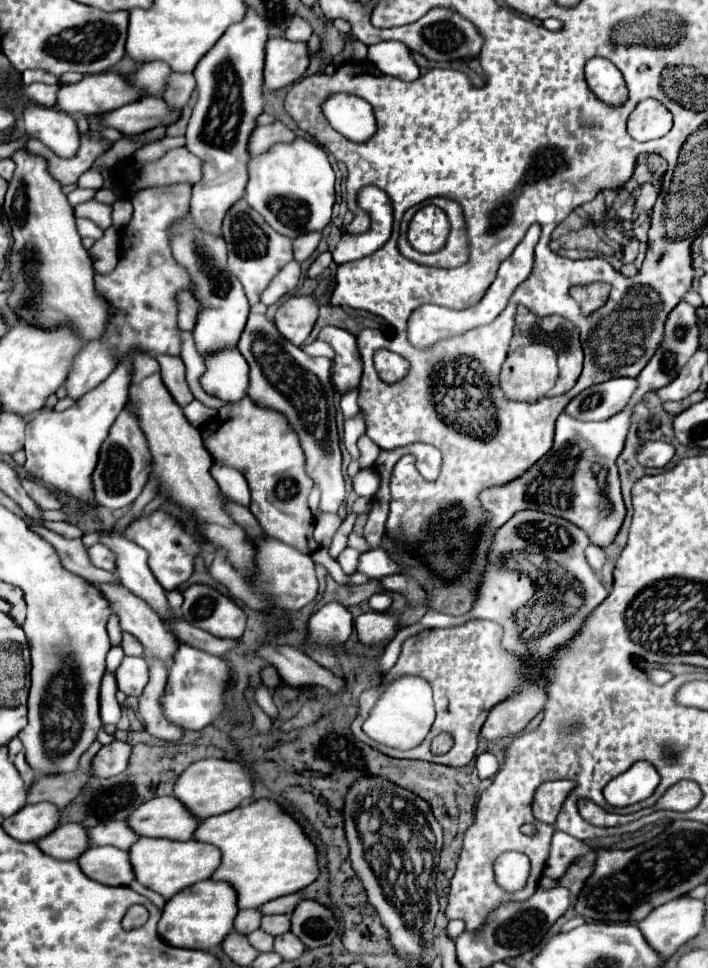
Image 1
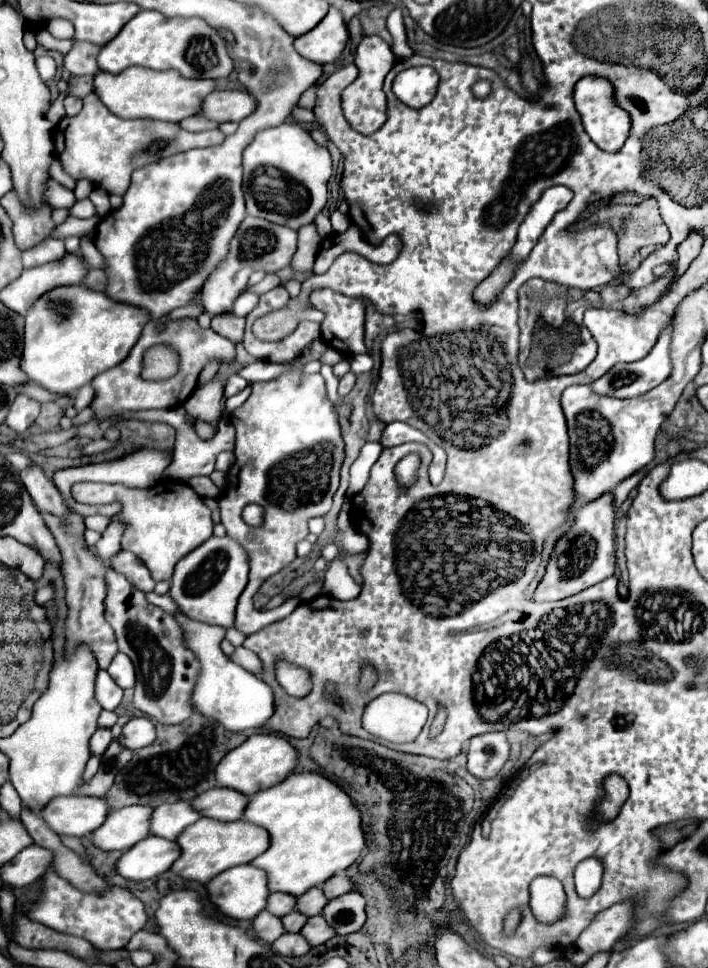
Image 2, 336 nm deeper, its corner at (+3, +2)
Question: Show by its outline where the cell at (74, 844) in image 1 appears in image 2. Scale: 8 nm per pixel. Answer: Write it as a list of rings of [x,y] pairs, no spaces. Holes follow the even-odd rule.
[[[145,806],[113,810],[105,824],[95,830],[93,844],[101,850],[129,850],[139,840],[151,836],[151,814],[153,808]]]

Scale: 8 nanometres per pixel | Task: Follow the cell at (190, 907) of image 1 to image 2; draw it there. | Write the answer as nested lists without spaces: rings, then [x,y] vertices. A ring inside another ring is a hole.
[[[253,864],[229,868],[215,876],[209,884],[209,896],[223,914],[235,920],[255,918],[271,894],[267,886],[267,872]]]

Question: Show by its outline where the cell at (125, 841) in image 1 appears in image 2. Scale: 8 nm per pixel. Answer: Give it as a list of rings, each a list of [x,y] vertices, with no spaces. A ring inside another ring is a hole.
[[[191,802],[163,804],[163,808],[155,808],[155,812],[153,812],[151,832],[155,836],[175,840],[179,836],[179,832],[183,832],[187,826],[191,826],[199,818],[201,818],[201,812],[197,812],[191,806]]]

